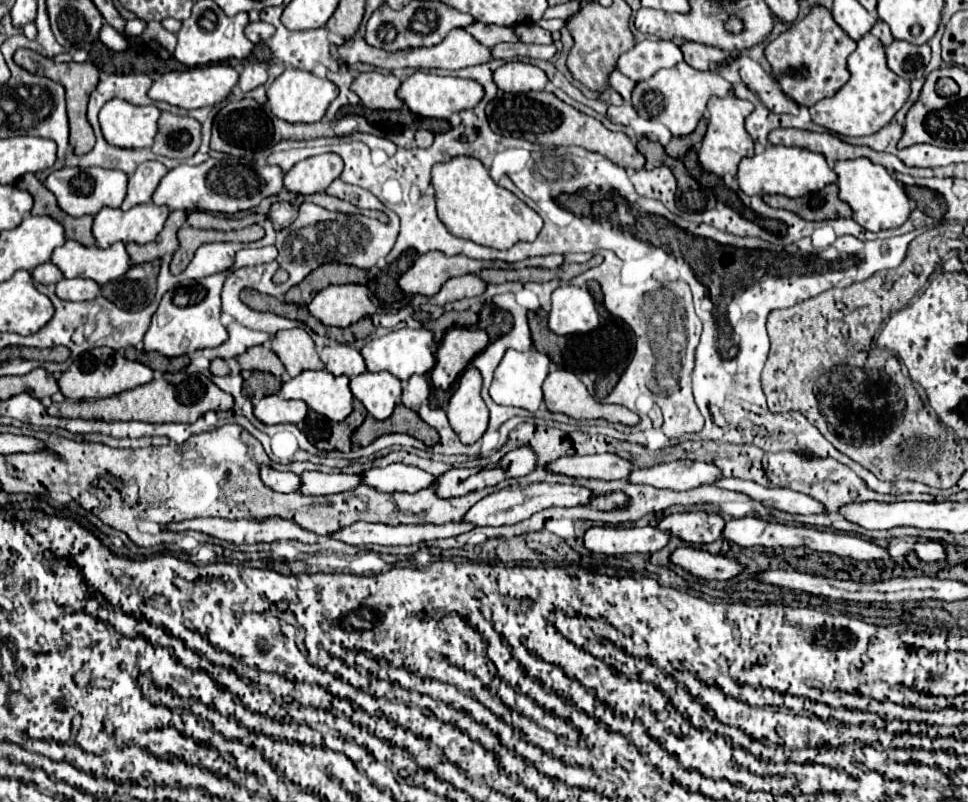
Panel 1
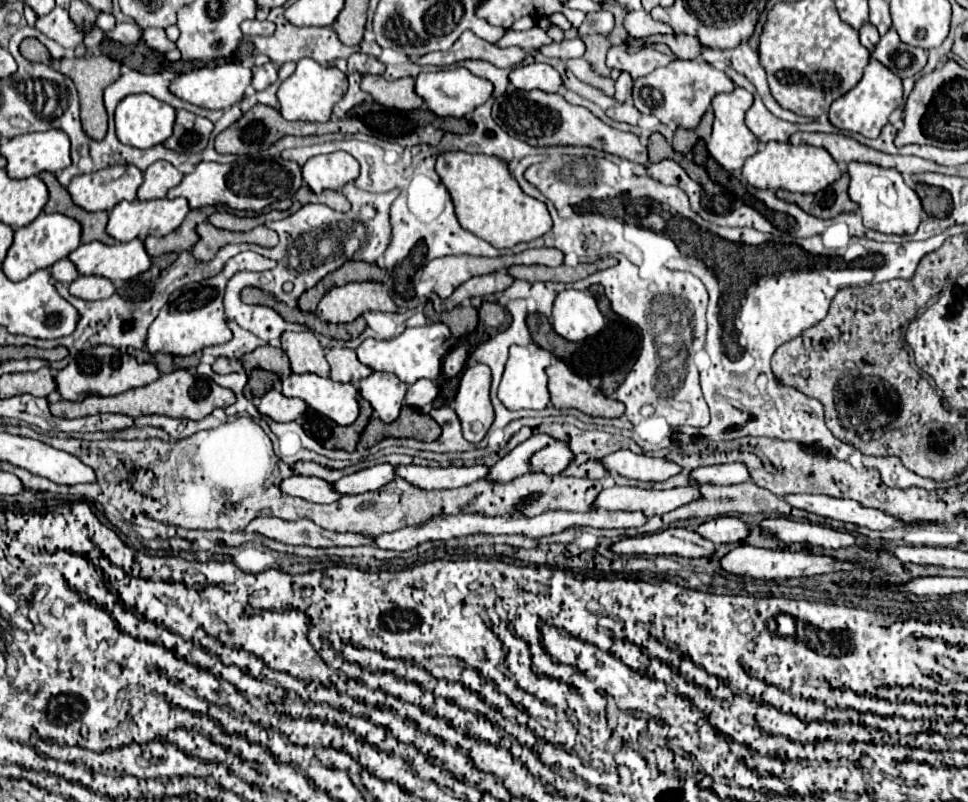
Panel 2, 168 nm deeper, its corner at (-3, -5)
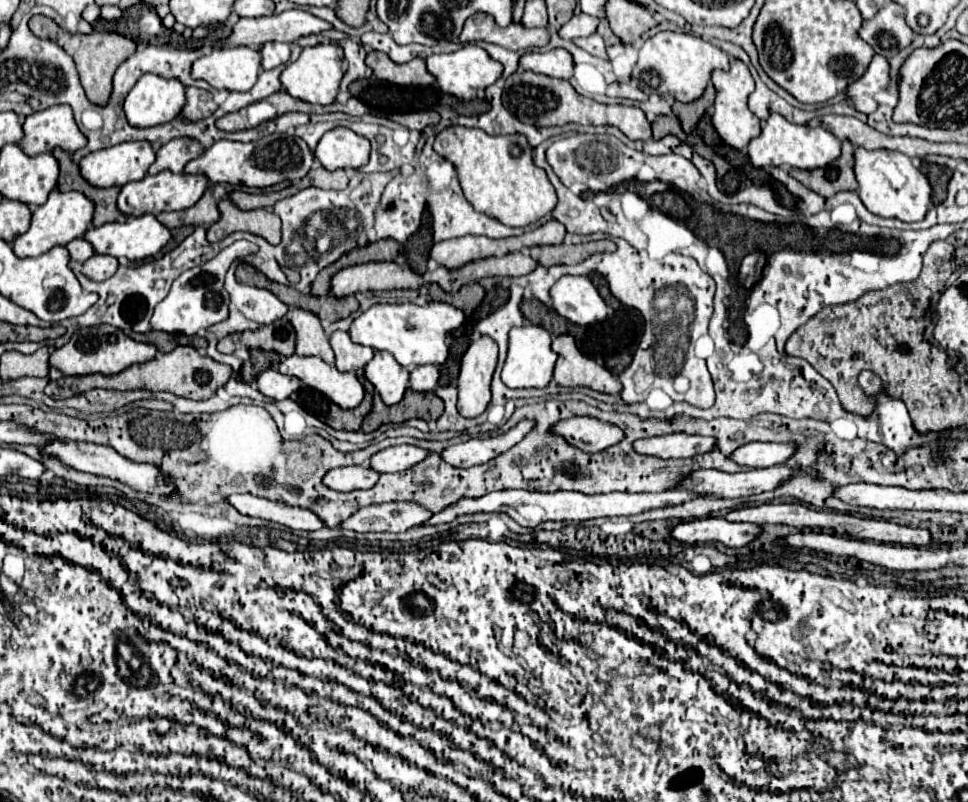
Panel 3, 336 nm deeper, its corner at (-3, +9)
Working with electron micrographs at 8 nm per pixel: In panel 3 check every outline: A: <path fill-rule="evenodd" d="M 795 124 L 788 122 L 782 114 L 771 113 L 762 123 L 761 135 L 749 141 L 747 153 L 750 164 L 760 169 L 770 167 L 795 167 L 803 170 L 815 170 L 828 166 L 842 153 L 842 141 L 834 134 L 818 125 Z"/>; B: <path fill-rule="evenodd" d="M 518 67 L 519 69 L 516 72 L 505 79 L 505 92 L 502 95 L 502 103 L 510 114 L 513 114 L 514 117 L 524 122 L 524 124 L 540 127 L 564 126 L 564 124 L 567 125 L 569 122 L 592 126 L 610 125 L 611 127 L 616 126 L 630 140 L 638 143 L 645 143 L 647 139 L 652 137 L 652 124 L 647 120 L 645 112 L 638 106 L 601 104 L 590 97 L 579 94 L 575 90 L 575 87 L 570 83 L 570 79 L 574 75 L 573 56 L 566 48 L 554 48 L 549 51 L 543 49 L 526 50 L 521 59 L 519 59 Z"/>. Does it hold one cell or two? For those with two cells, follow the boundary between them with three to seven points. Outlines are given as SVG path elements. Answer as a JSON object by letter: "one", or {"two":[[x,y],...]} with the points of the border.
{"A":"one","B":{"two":[[519,68],[544,73],[569,80]]}}

